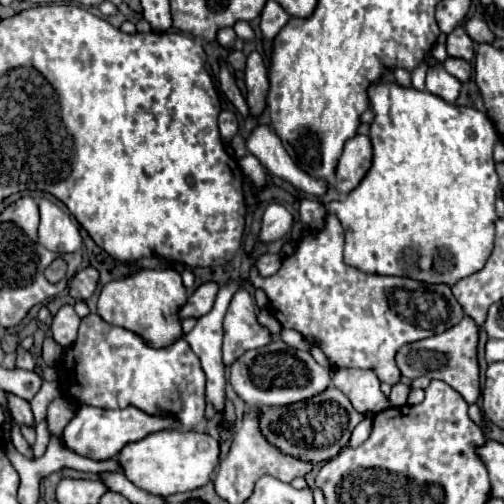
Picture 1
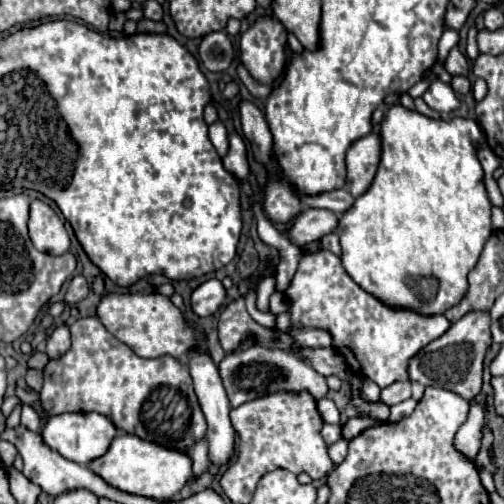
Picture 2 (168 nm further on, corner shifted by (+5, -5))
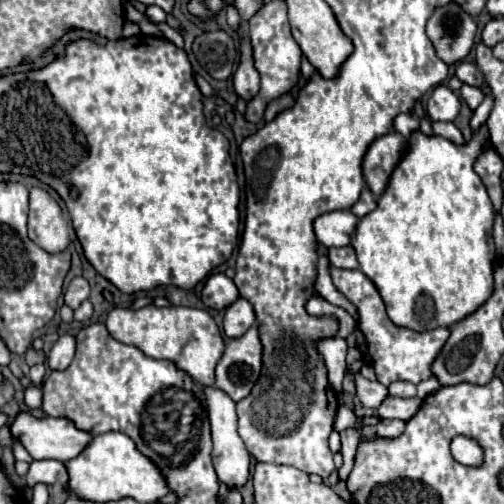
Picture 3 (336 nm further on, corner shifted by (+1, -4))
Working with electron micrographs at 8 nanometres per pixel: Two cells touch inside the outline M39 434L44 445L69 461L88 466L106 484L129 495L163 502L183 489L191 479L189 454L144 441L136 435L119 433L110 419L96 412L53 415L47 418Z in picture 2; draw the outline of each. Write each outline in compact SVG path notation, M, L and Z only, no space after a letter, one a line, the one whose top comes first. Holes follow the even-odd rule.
M96 412L90 413L61 413L53 415L46 420L46 424L39 432L44 445L57 451L62 457L78 463L78 465L88 466L92 459L104 455L110 447L110 443L119 431L110 422L110 419Z
M126 433L114 436L104 455L92 459L88 469L98 475L106 484L143 498L157 499L162 502L178 493L191 479L192 460L189 454L161 447Z

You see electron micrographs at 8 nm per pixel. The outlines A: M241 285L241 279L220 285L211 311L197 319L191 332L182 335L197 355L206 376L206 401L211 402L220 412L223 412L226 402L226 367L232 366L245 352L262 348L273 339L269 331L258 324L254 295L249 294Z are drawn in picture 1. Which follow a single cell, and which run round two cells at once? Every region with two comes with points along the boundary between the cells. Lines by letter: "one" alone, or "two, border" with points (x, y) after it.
A: two, border (240, 286), (231, 296), (221, 323), (223, 331), (221, 360), (225, 367)

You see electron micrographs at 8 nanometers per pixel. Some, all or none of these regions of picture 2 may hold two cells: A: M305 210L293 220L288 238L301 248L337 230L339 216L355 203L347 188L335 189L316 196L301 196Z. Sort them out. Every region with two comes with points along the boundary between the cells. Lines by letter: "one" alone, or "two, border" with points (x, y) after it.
A: two, border (305, 208), (310, 206), (325, 208), (339, 215)

